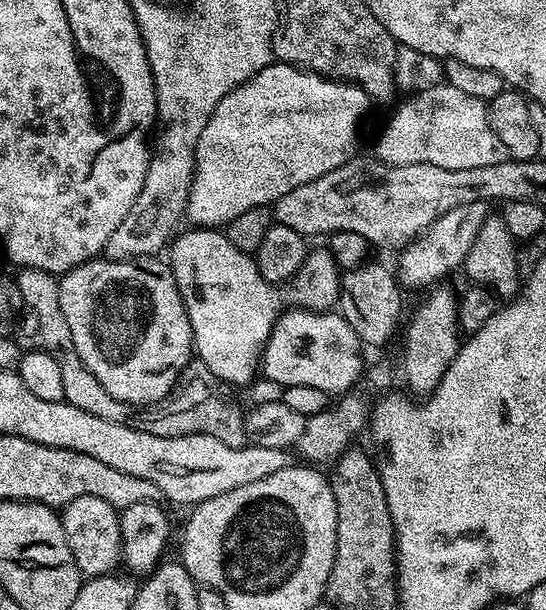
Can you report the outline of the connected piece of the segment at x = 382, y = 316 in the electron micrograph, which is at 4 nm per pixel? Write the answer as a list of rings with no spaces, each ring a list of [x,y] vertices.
[[[369,260],[363,266],[347,271],[342,278],[342,293],[338,299],[338,312],[350,324],[350,328],[365,347],[384,346],[396,334],[400,322],[402,287],[397,275],[392,274],[380,262]]]

